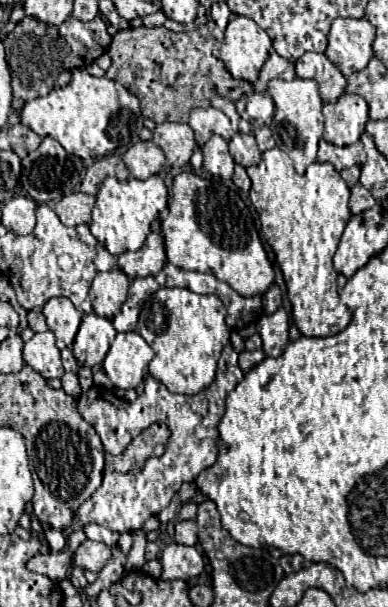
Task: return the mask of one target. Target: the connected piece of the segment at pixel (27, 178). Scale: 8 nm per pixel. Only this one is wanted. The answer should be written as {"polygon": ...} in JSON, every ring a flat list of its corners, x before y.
{"polygon":[[44,137,40,147,22,159,20,183,36,203,54,203,54,201,60,201,64,195,74,193,80,187,82,169,84,165,80,157,66,153,56,139]]}

